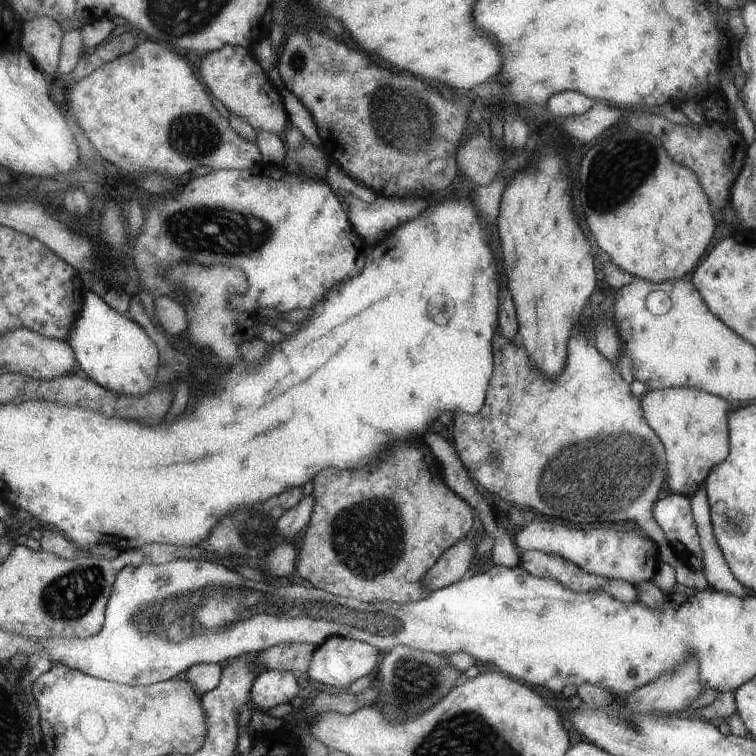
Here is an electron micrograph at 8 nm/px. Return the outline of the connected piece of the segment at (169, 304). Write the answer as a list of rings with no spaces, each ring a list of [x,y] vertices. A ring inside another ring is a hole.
[[[157,296],[153,300],[153,318],[157,326],[163,328],[168,336],[183,334],[187,328],[187,316],[179,303],[169,296]]]

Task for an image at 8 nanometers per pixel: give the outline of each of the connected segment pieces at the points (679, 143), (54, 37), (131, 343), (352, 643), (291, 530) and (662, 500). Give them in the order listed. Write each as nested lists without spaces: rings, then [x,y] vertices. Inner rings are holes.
[[[649,112],[639,116],[636,113],[631,114],[627,118],[627,124],[629,122],[631,122],[631,129],[647,132],[659,139],[671,158],[671,162],[693,170],[698,175],[699,183],[702,184],[711,206],[715,206],[717,212],[721,211],[725,202],[730,198],[729,188],[735,181],[735,176],[739,174],[739,170],[742,170],[743,158],[747,151],[747,144],[741,138],[741,134],[737,132],[736,127],[731,128],[720,120],[705,120],[700,125],[671,124],[664,117],[651,115]]]
[[[40,16],[31,20],[21,20],[19,47],[35,61],[45,74],[53,76],[60,55],[63,31],[52,18]]]
[[[92,291],[83,298],[79,318],[67,334],[67,343],[75,353],[80,373],[111,392],[145,394],[153,386],[157,364],[157,348],[145,331],[133,319],[126,318],[107,306],[102,298]]]
[[[330,636],[313,650],[306,674],[321,684],[347,689],[349,684],[355,682],[357,678],[367,676],[376,670],[381,656],[381,654],[377,654],[377,650],[371,644],[341,636]]]
[[[311,492],[301,496],[301,500],[295,502],[295,506],[287,508],[275,522],[275,532],[285,542],[292,542],[299,530],[303,530],[310,520],[311,511],[314,509],[315,498]]]
[[[666,492],[654,502],[652,515],[675,556],[690,566],[699,579],[703,571],[703,551],[690,498]]]

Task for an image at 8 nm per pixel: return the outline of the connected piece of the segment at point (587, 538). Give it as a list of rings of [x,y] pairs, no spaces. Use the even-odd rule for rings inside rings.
[[[532,520],[515,530],[515,546],[521,550],[539,550],[545,554],[555,554],[589,574],[601,578],[613,578],[627,582],[647,582],[654,577],[657,560],[654,557],[650,538],[645,538],[637,530],[611,530],[611,528],[567,528],[551,522]]]

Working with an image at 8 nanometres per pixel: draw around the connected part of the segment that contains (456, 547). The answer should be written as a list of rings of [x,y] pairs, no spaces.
[[[459,538],[453,546],[449,546],[445,553],[426,572],[418,586],[425,590],[435,591],[457,582],[468,575],[470,562],[475,557],[472,538]]]

